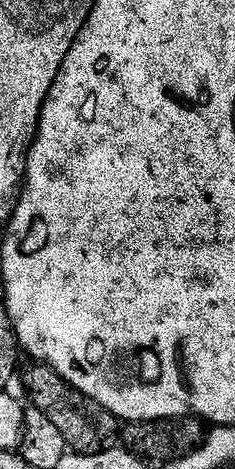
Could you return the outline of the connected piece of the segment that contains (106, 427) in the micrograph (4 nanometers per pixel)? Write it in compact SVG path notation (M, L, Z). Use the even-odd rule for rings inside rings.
M30 363L26 370L21 370L20 381L30 396L29 404L33 408L44 411L48 420L64 435L67 446L75 453L99 453L105 449L113 449L120 441L120 422L112 416L100 403L96 403L88 395L84 395L76 387L72 387L50 365Z

